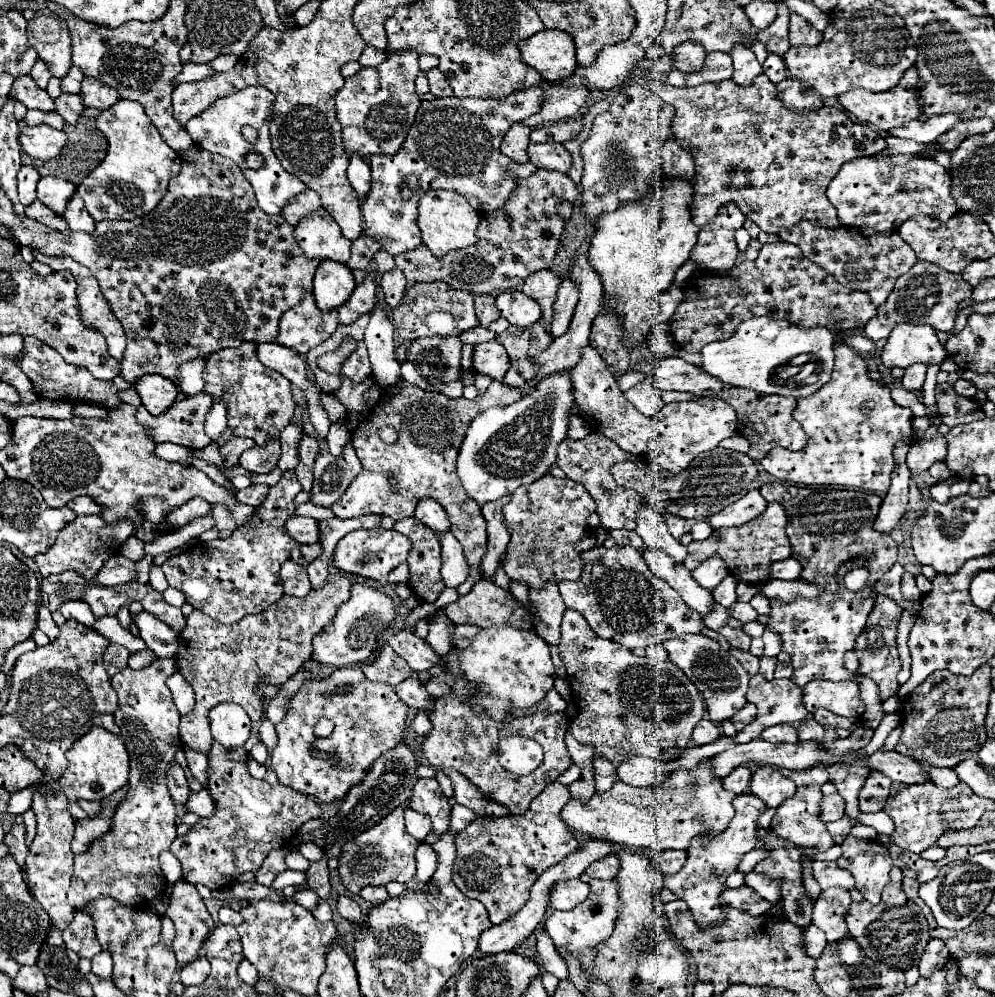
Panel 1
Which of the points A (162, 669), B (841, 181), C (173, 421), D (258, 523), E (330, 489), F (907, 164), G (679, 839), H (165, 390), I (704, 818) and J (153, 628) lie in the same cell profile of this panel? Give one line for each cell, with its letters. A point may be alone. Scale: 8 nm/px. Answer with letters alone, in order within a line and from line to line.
A
B F
C
D
E
G I
H
J

